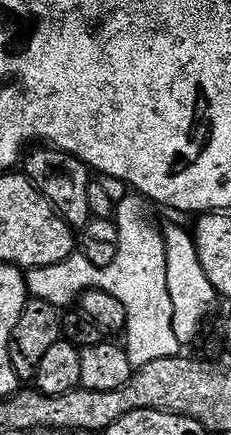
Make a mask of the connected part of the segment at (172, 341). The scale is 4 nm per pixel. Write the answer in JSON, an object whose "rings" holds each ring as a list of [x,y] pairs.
{"rings":[[[133,197],[117,203],[119,251],[108,267],[94,267],[82,252],[75,252],[60,260],[60,264],[25,271],[25,277],[30,298],[39,298],[59,308],[73,307],[87,290],[103,290],[108,296],[116,296],[116,300],[124,304],[126,313],[124,349],[128,360],[137,368],[152,364],[152,360],[177,358],[180,347],[176,332],[172,332],[172,296],[168,296],[166,245],[162,232],[146,219],[147,203],[141,197]]]}

